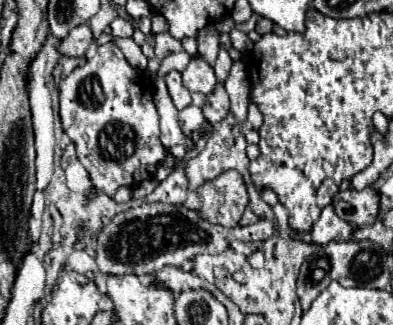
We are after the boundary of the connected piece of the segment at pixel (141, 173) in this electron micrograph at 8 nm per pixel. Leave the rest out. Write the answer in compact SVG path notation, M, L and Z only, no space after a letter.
M108 42L98 46L98 52L78 66L60 82L60 122L68 138L74 142L78 160L88 170L92 184L108 196L114 196L120 186L134 186L156 174L158 164L166 160L166 148L160 142L158 112L152 102L152 80L146 72L132 68L122 50Z

